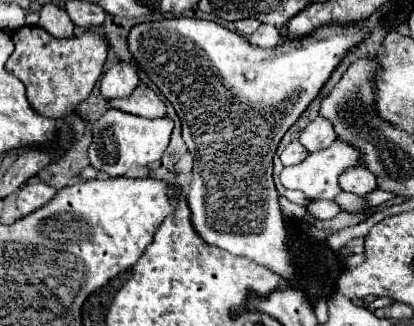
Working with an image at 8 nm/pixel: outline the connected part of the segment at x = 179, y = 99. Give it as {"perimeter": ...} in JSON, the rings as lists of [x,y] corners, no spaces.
{"perimeter":[[[196,18],[156,20],[138,24],[130,30],[128,48],[132,58],[174,106],[182,122],[184,142],[188,152],[194,156],[192,186],[186,200],[192,228],[204,244],[250,258],[272,268],[284,280],[294,278],[292,252],[286,246],[288,232],[272,180],[272,156],[288,128],[300,118],[308,104],[320,94],[338,64],[368,36],[368,32],[370,30],[366,26],[330,22],[306,36],[284,40],[276,48],[260,48],[216,22]]]}

